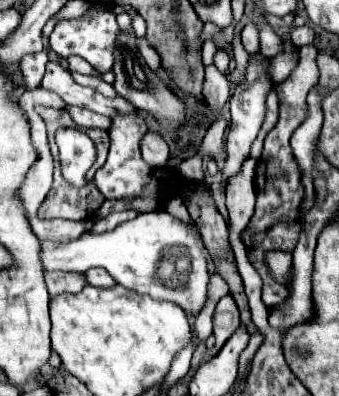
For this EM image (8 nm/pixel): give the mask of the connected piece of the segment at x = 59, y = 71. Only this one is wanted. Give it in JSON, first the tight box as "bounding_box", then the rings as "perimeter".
{"bounding_box":[42,61,134,115],"perimeter":[[[50,61],[46,65],[46,73],[42,79],[42,87],[48,91],[58,93],[66,105],[78,105],[78,107],[86,107],[94,113],[100,115],[116,115],[116,113],[130,113],[134,111],[134,105],[130,105],[126,99],[122,99],[120,95],[116,99],[108,99],[104,95],[100,95],[98,91],[90,89],[90,87],[80,87],[68,69],[64,69],[60,63]]]}

